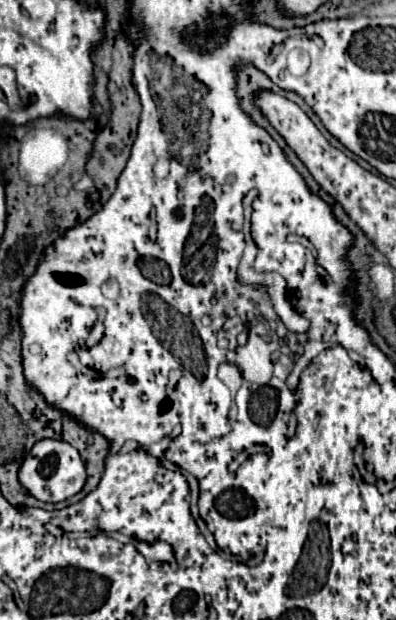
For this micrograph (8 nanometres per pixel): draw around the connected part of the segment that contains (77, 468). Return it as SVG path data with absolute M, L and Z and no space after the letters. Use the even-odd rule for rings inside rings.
M43 439L35 443L29 455L23 459L23 465L19 469L19 481L35 499L45 503L59 503L77 495L83 489L87 473L85 473L85 463L81 461L75 447L71 447L65 441Z

